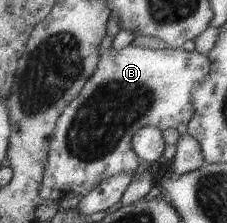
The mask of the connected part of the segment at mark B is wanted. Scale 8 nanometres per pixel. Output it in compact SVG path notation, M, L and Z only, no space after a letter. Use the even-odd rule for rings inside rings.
M131 43L117 51L111 47L103 50L96 71L88 77L85 89L80 89L81 97L77 97L65 113L60 113L61 121L56 123L57 133L52 133L53 149L48 149L47 167L40 185L43 203L53 202L57 205L63 199L84 196L109 176L131 171L134 164L131 148L133 135L146 125L163 131L176 128L180 123L187 124L195 113L192 109L192 89L197 83L207 80L209 69L211 61L205 54L191 53L181 48L151 49Z

